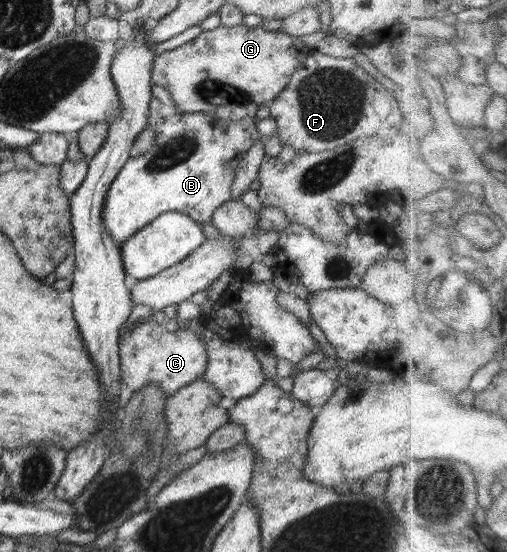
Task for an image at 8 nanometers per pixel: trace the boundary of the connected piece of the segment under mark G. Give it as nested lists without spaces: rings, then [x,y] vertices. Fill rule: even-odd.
[[[243,23],[234,27],[226,27],[219,25],[211,31],[202,31],[195,39],[175,48],[171,51],[165,51],[159,55],[155,55],[152,64],[152,84],[163,87],[169,91],[171,98],[174,100],[174,105],[178,111],[183,112],[204,112],[205,114],[214,114],[223,120],[229,122],[230,120],[243,120],[250,115],[255,115],[258,106],[268,104],[287,86],[291,75],[300,67],[304,57],[307,57],[313,52],[316,52],[310,46],[307,46],[300,37],[285,34],[281,30],[279,32],[267,31],[260,26],[245,26]]]

